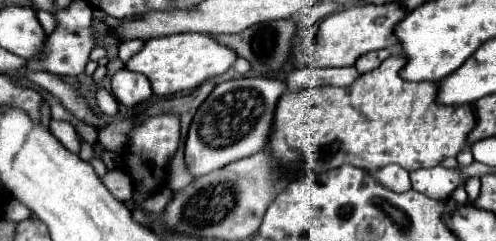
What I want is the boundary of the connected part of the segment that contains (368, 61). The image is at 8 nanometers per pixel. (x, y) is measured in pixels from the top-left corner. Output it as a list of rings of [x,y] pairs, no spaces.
[[[384,49],[384,51],[372,51],[372,53],[366,53],[364,57],[360,57],[358,61],[356,61],[356,69],[360,71],[360,73],[368,73],[368,71],[372,71],[372,69],[376,69],[376,67],[380,67],[380,63],[384,61],[384,59],[388,59],[392,55],[392,49]]]

